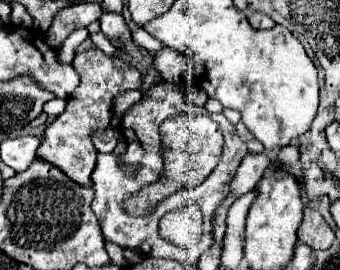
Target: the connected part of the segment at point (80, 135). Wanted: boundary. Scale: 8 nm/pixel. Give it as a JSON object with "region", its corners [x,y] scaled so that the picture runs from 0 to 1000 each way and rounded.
{"region":[[[262,178],[226,193],[215,222],[215,252],[238,281],[238,311],[197,370],[197,400],[179,430],[168,430],[132,481],[132,519],[115,541],[115,585],[168,607],[209,667],[238,689],[268,696],[268,644],[285,607],[285,556],[268,533],[268,489],[291,474],[315,474],[326,444],[326,370],[338,348],[385,326],[409,326],[415,274],[403,252],[379,244],[356,215],[321,215],[291,178]]]}

